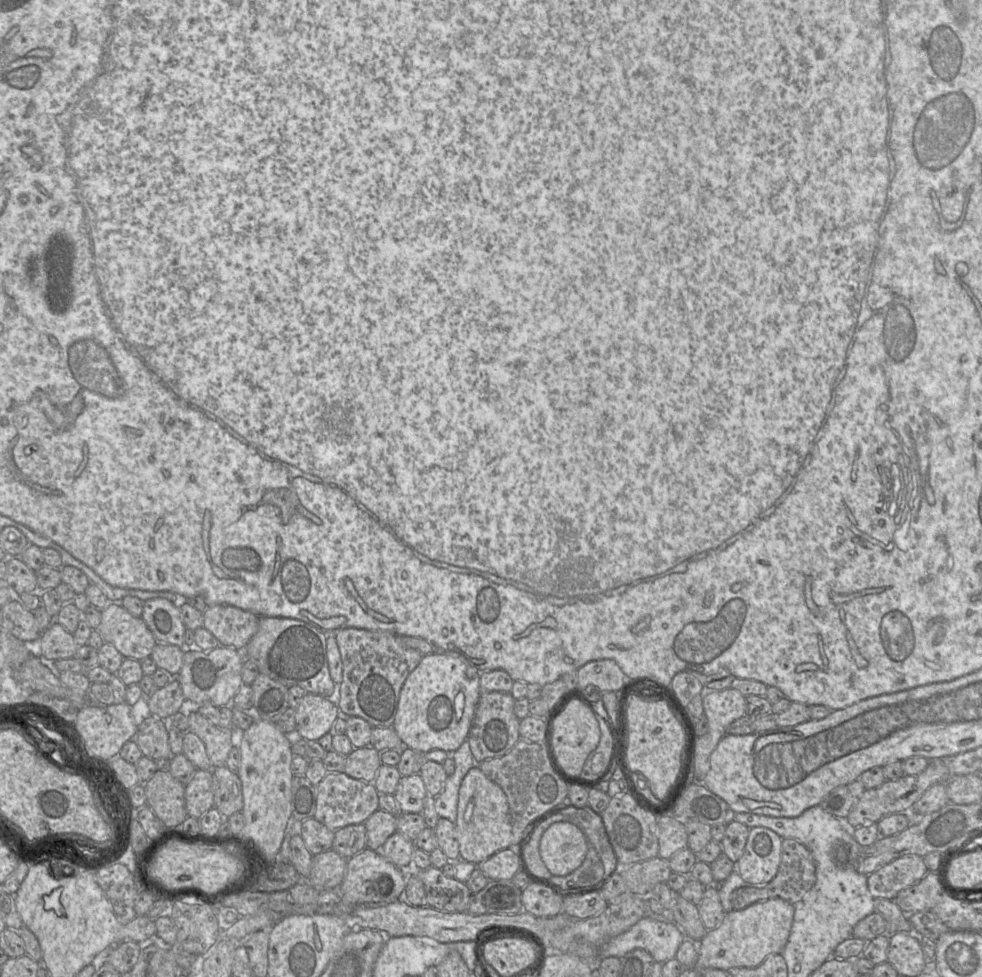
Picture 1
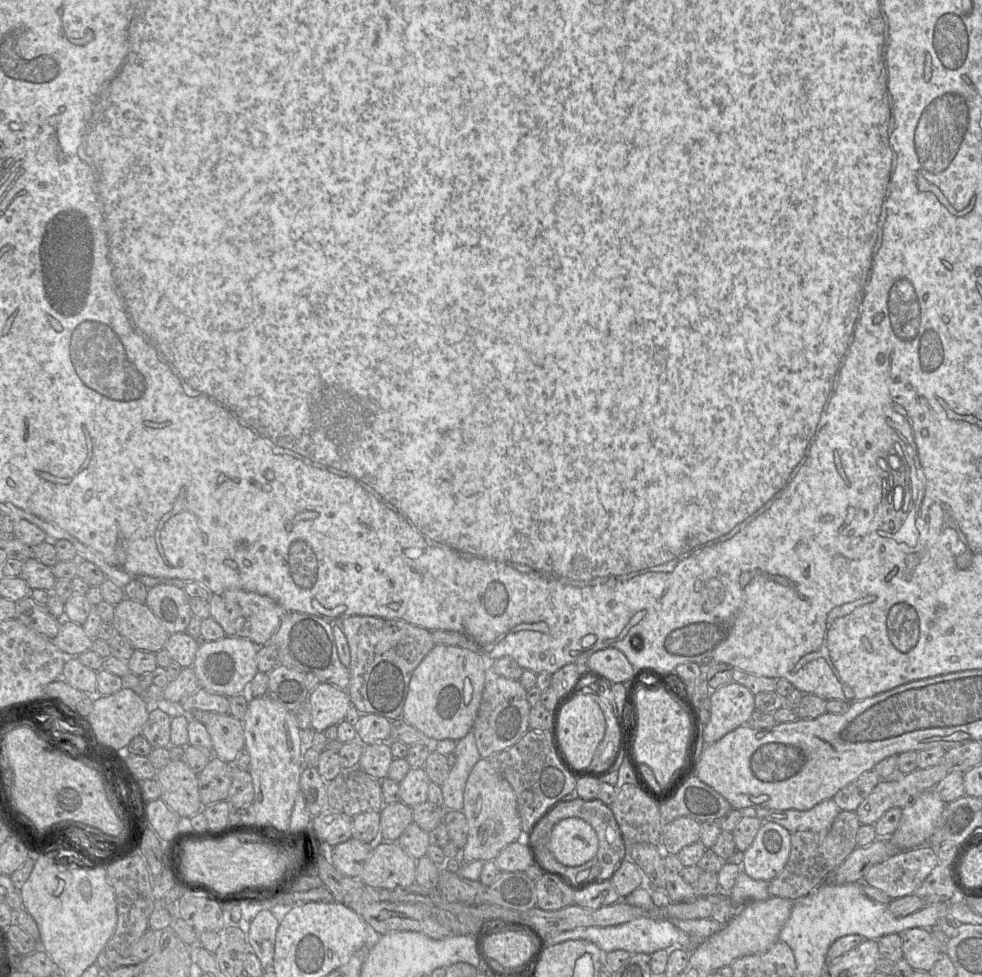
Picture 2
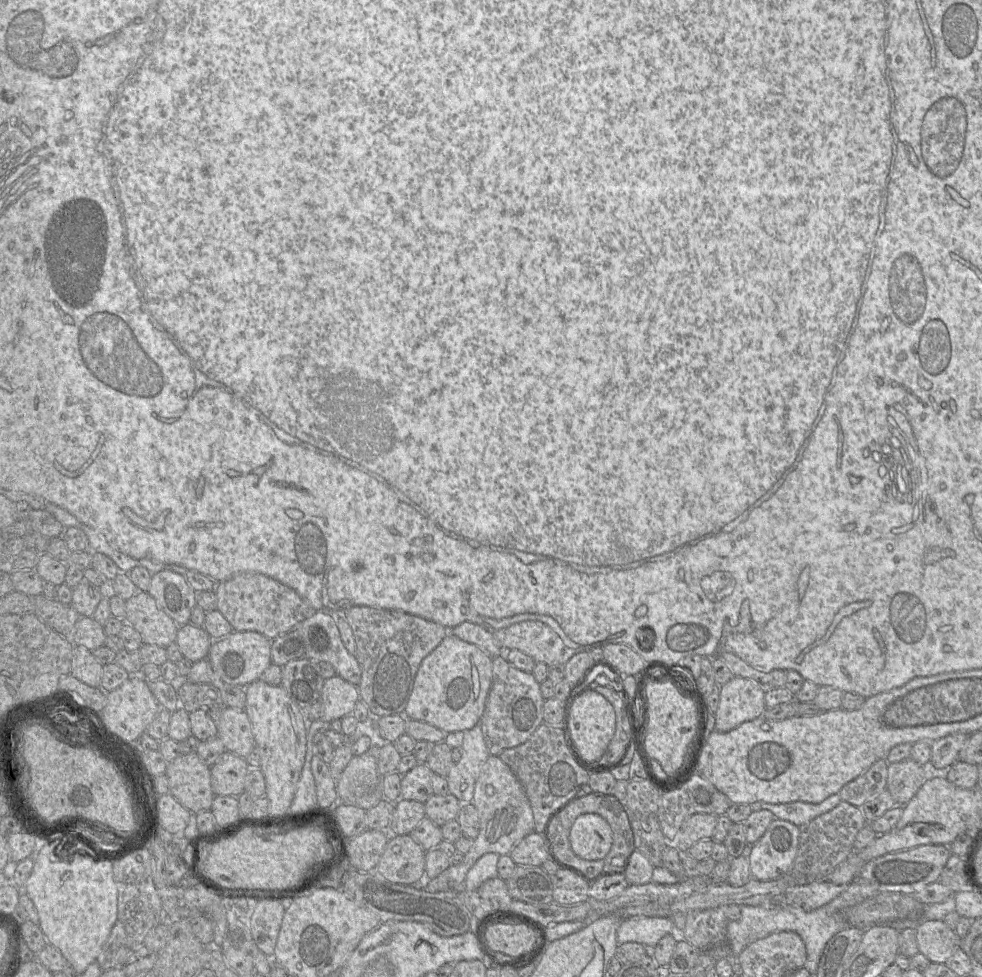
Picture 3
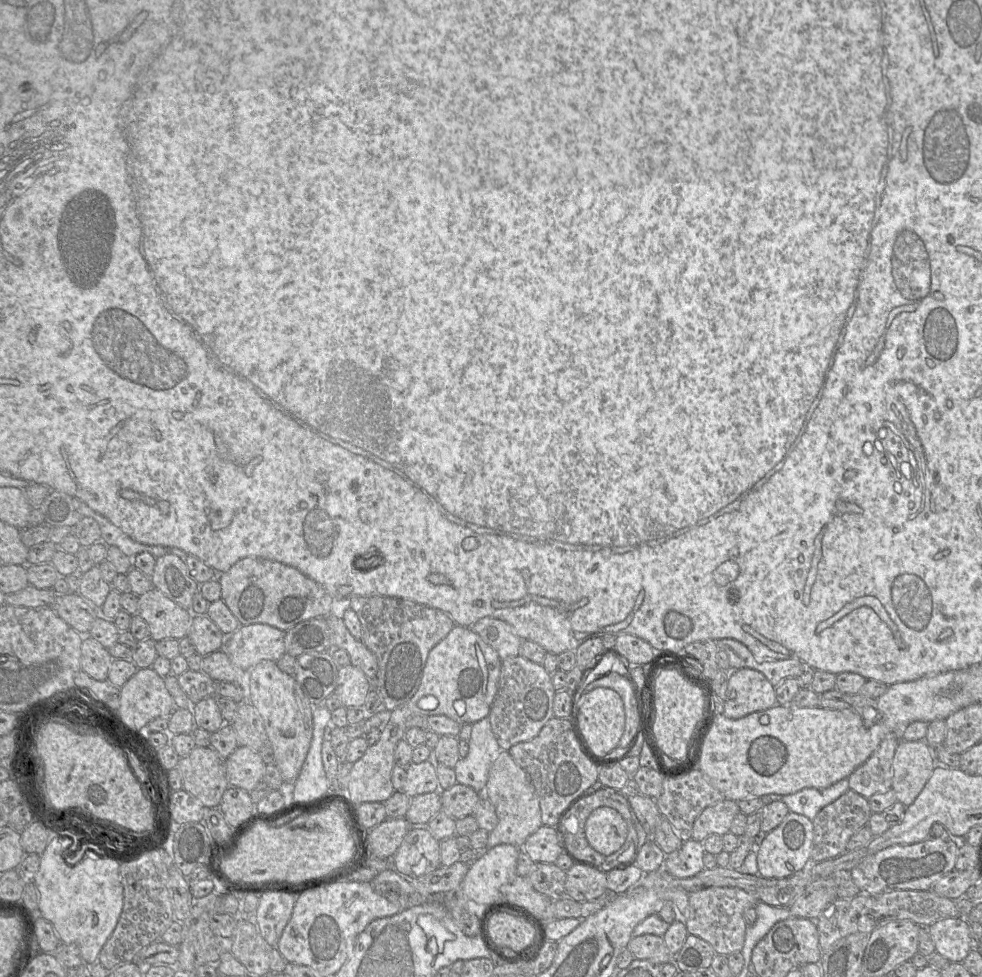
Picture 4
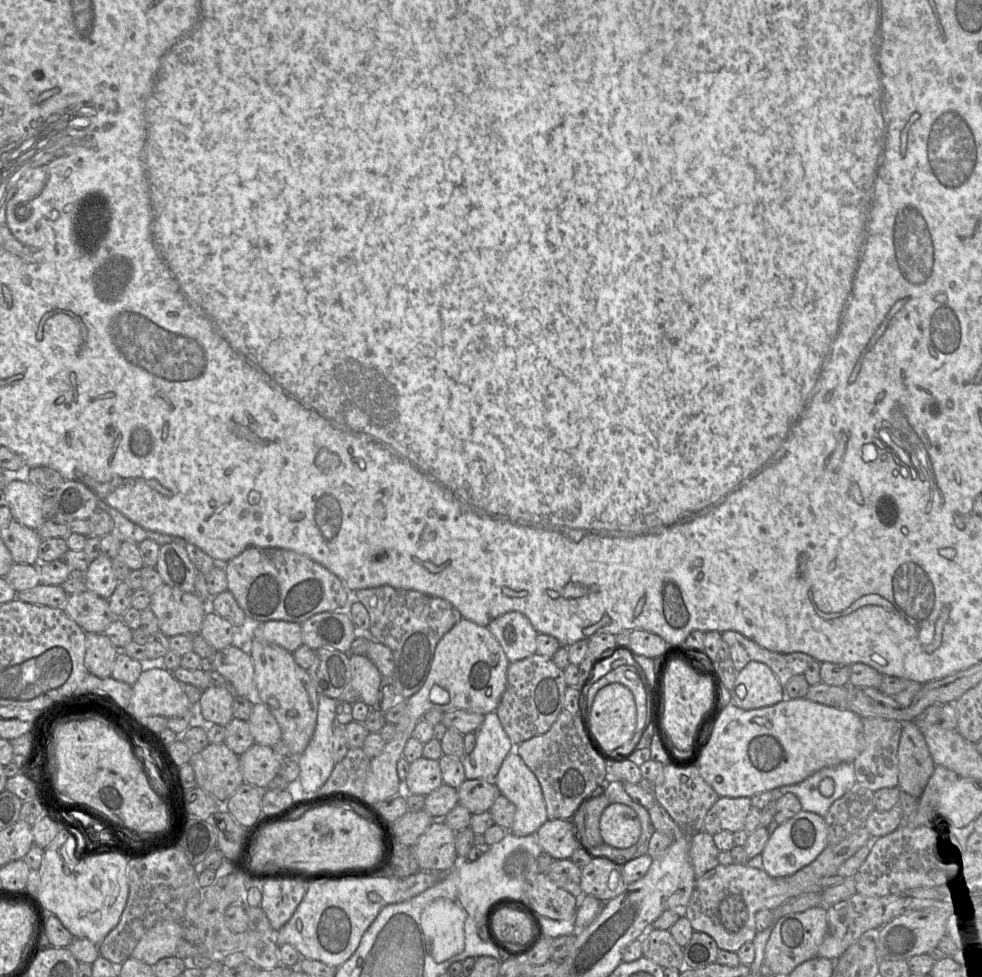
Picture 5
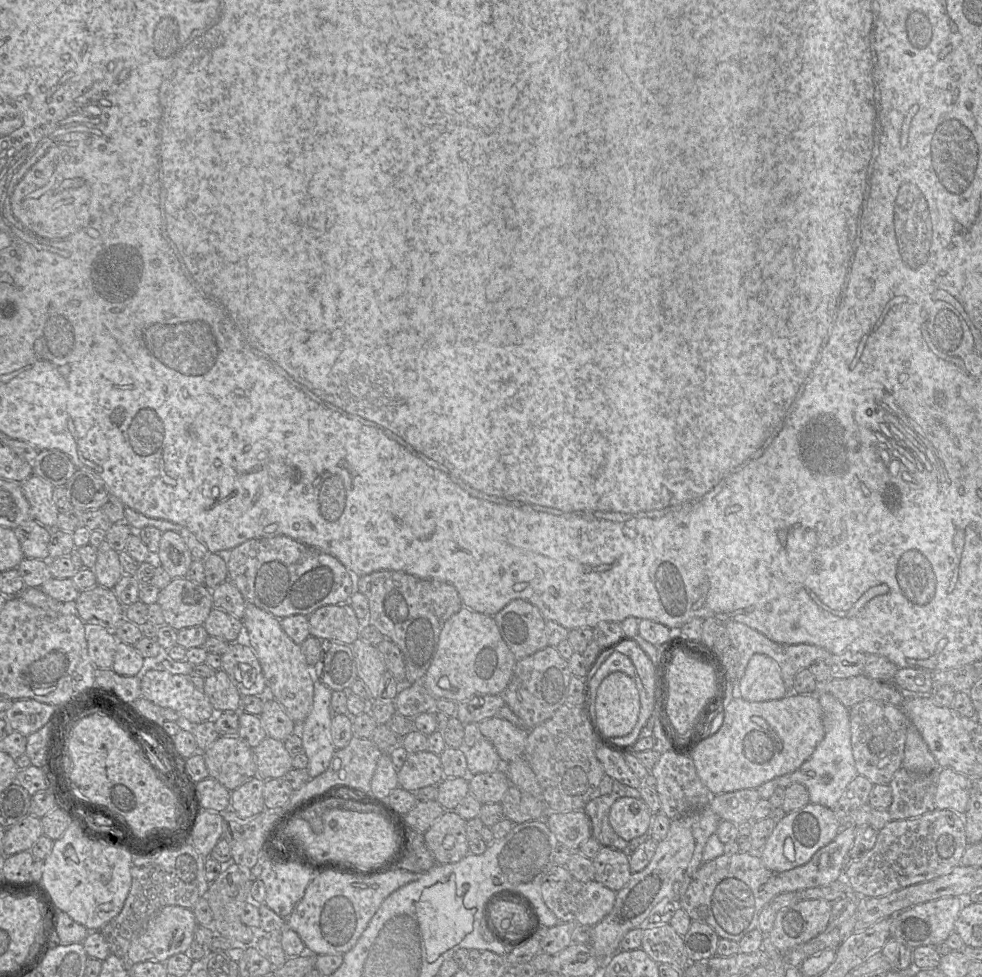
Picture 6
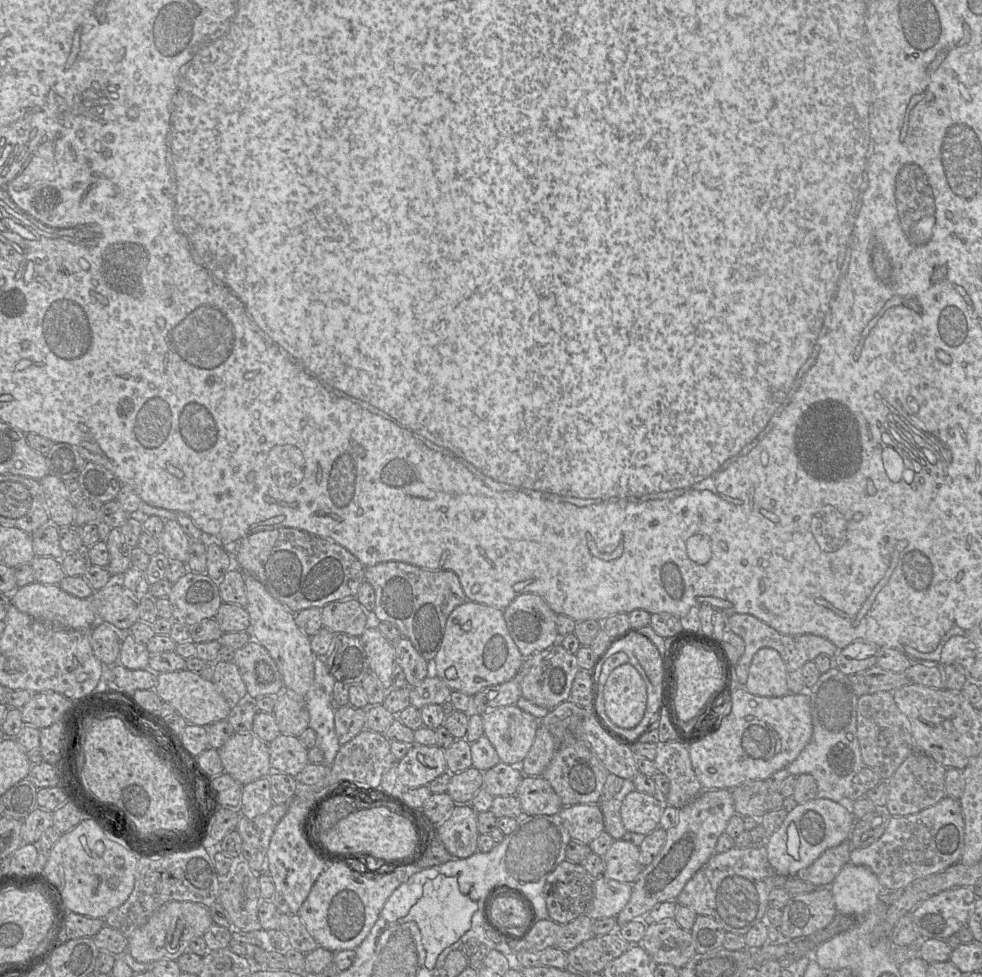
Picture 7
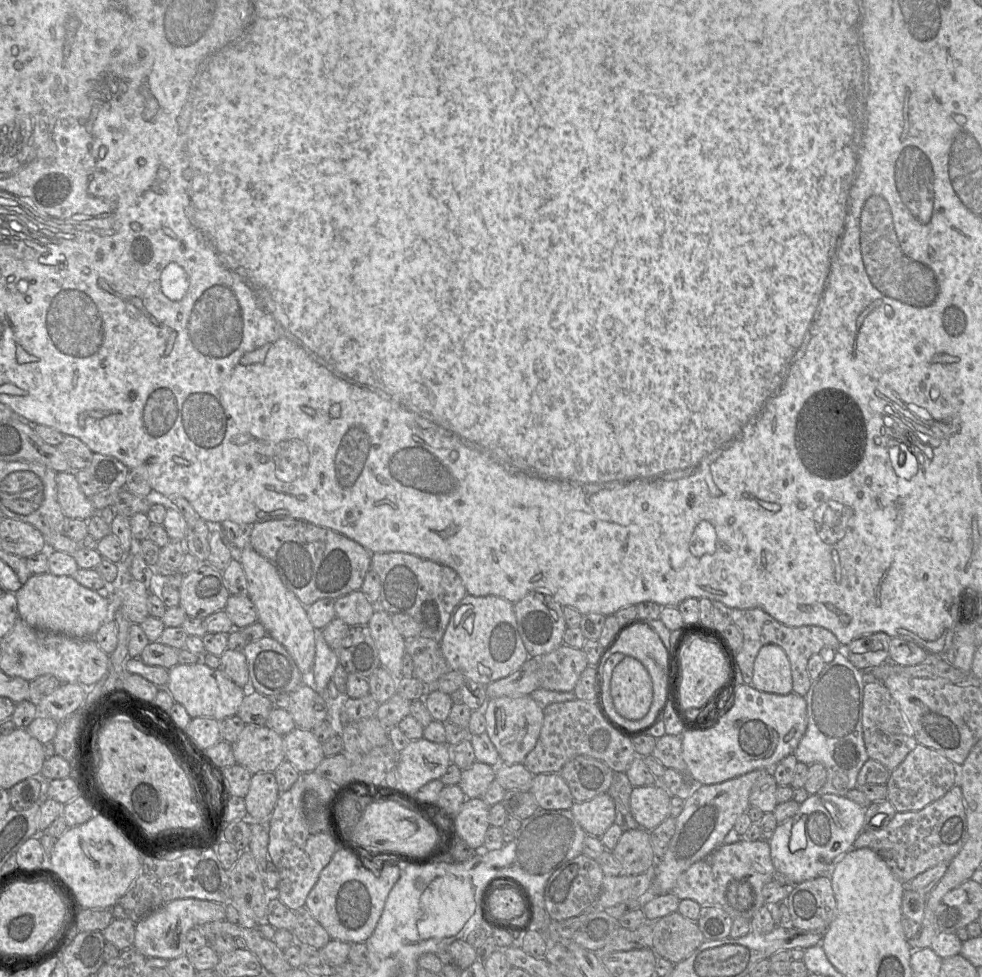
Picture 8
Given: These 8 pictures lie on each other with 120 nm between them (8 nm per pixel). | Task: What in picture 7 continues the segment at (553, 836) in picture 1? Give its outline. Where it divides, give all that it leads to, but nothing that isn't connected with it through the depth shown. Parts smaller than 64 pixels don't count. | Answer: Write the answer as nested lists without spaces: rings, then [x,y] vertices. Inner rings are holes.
[[[634,790],[622,801],[622,823],[628,832],[646,836],[659,827],[664,806],[664,802],[658,796]]]

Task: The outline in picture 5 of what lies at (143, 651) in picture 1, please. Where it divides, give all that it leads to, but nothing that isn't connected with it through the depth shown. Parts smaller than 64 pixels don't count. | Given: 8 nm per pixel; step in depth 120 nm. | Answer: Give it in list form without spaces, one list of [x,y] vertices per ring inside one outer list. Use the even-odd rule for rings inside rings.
[[[166,584],[150,594],[149,608],[157,618],[159,630],[167,637],[199,634],[209,610],[208,604],[194,593]]]

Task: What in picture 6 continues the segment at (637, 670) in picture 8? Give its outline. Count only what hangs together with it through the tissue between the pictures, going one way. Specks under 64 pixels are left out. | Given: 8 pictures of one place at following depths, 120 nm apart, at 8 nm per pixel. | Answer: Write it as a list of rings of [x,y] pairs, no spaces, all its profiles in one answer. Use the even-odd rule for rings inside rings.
[[[615,671],[600,684],[595,701],[596,730],[608,742],[629,734],[638,722],[640,695],[635,681]]]

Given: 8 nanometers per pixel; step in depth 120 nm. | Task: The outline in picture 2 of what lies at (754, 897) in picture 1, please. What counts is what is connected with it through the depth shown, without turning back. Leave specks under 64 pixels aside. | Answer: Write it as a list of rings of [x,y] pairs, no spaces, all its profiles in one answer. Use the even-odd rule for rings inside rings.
[[[841,810],[828,831],[820,833],[812,831],[798,831],[791,835],[791,851],[788,861],[781,873],[769,882],[768,891],[771,897],[782,897],[795,901],[813,892],[826,877],[840,866],[857,847],[856,835],[861,823],[854,811]]]

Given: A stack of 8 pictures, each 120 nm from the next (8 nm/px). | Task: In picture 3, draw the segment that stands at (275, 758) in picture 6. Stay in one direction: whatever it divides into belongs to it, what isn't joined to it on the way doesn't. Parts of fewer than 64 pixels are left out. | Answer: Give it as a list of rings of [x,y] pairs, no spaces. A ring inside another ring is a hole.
[[[224,752],[210,767],[211,785],[215,796],[238,797],[244,792],[249,766],[245,758]]]

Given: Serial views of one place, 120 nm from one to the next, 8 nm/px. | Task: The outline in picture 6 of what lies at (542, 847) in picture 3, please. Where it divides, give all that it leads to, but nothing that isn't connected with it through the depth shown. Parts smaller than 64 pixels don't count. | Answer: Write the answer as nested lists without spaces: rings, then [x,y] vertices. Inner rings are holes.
[[[575,810],[565,813],[549,812],[548,815],[540,819],[546,820],[558,843],[572,850],[578,850],[581,844],[592,837],[591,821],[584,810]]]

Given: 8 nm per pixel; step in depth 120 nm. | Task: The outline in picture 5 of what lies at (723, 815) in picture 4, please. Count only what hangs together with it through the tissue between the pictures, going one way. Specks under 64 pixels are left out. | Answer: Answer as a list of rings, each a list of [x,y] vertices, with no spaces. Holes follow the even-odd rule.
[[[719,797],[708,810],[702,831],[714,835],[723,830],[732,833],[742,830],[751,807],[749,797]]]

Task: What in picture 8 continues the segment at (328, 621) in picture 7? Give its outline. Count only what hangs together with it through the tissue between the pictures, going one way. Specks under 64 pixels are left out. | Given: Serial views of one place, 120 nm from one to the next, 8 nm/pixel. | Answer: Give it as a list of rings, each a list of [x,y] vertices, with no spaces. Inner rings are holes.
[[[361,590],[335,599],[335,614],[348,626],[368,625],[376,606],[373,605]]]

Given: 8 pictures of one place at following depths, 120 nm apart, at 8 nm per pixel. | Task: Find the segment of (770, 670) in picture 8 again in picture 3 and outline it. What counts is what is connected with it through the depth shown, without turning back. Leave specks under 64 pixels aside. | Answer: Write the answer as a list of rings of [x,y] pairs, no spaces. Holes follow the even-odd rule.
[[[738,676],[722,685],[715,714],[715,731],[729,732],[762,716],[767,708],[765,693],[752,680]]]

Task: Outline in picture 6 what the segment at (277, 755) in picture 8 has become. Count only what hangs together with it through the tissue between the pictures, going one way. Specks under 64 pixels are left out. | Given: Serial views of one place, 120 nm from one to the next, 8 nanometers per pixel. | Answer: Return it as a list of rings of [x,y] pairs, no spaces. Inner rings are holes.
[[[220,736],[203,752],[209,777],[233,791],[256,776],[253,749],[239,736]]]

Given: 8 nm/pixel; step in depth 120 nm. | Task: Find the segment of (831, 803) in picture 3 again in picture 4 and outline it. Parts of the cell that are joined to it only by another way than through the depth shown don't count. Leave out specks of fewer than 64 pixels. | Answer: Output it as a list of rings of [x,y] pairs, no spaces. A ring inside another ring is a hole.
[[[848,778],[842,779],[825,789],[804,788],[794,794],[769,794],[761,797],[765,805],[774,801],[783,801],[791,812],[801,814],[811,821],[828,804],[834,802],[849,790]]]

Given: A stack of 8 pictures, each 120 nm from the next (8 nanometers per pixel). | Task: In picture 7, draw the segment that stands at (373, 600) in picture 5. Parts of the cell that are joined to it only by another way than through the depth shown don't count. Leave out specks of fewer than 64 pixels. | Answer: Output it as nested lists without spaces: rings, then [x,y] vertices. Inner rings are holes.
[[[388,561],[366,567],[365,580],[375,592],[375,607],[371,618],[375,622],[390,622],[410,640],[420,655],[431,662],[440,649],[449,615],[468,599],[458,576],[453,571],[427,570],[418,566]]]

